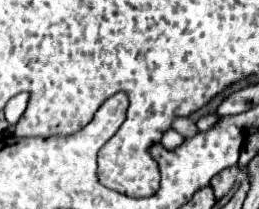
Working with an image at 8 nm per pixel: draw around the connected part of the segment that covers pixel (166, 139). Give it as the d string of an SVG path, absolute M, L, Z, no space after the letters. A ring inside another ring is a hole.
M168 129L168 131L164 133L164 137L162 137L162 145L164 145L164 147L170 147L170 149L178 147L182 141L184 141L184 137L182 137L180 133L176 133L174 129Z

